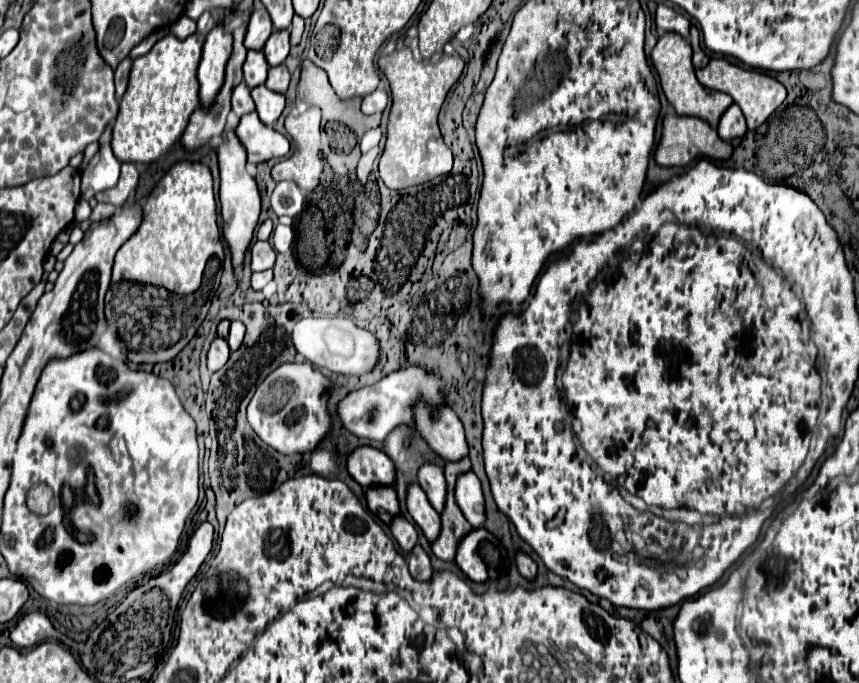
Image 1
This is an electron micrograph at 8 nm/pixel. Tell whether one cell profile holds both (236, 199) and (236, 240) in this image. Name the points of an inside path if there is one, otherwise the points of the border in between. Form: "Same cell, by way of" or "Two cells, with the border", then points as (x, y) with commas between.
Same cell, by way of (239, 219)

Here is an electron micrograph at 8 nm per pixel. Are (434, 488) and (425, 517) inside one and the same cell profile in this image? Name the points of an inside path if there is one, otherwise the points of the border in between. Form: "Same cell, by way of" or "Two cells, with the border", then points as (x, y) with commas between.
Two cells, with the border (417, 482), (425, 491), (431, 506), (440, 513)

